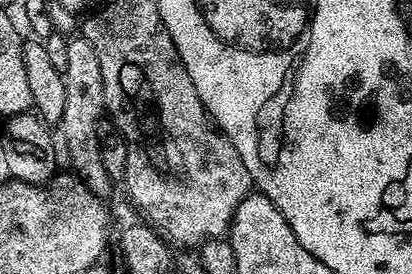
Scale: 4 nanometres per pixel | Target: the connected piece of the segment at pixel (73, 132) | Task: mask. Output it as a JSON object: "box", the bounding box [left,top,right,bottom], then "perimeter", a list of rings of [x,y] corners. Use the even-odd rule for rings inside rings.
{"box":[54,36,114,197],"perimeter":[[[74,36],[68,40],[66,70],[63,72],[66,99],[63,113],[55,121],[54,128],[59,135],[66,137],[69,150],[71,171],[95,196],[107,197],[108,191],[114,187],[114,181],[108,176],[103,159],[100,156],[98,125],[104,116],[104,91],[102,90],[102,70],[94,48],[83,36]]]}

